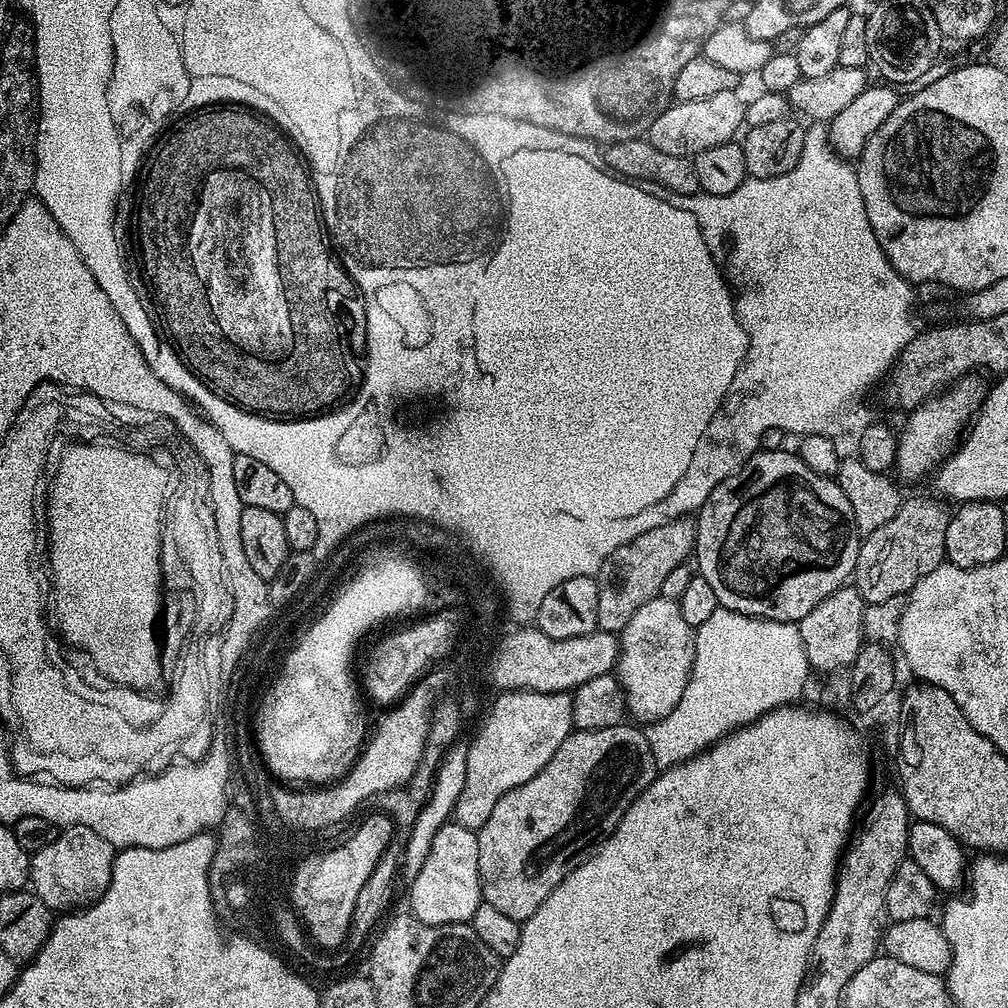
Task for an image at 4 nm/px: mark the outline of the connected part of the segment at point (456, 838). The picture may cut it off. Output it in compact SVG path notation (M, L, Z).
M447 822L434 835L422 870L410 884L411 915L421 924L462 924L471 921L474 910L482 903L478 874L477 833L461 824Z

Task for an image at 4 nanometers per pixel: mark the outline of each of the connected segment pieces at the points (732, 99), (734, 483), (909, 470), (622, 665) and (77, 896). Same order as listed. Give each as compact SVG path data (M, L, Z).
M723 92L698 102L673 103L665 108L662 115L654 118L654 126L650 126L646 139L655 148L662 150L662 154L678 154L685 158L694 158L702 150L710 150L710 146L729 143L735 137L732 135L745 127L746 104L738 97L736 92Z
M756 451L734 475L708 493L706 506L694 520L694 561L698 575L706 578L714 594L718 594L720 607L790 624L800 621L818 602L849 583L856 570L862 537L856 530L850 502L835 479L814 474L795 451L788 451Z
M968 378L953 384L951 388L931 400L924 401L920 407L913 408L907 413L908 421L904 424L904 433L901 431L896 441L894 472L901 481L920 480L924 475L927 477L941 459L942 453L951 449L961 439L966 425L980 411L980 403L986 395L985 389L980 389L979 382L972 379L976 378Z
M658 595L650 602L646 602L646 606L638 606L638 610L634 610L626 626L618 633L618 639L620 656L616 660L614 675L620 681L624 691L627 715L633 721L651 722L670 714L670 710L678 706L678 698L682 698L682 690L686 690L686 682L692 673L694 646L696 645L694 629L688 625L686 618L682 618L679 603Z
M73 824L61 832L52 844L34 852L29 861L32 890L54 912L84 908L96 903L109 886L114 859L112 844L88 826Z

